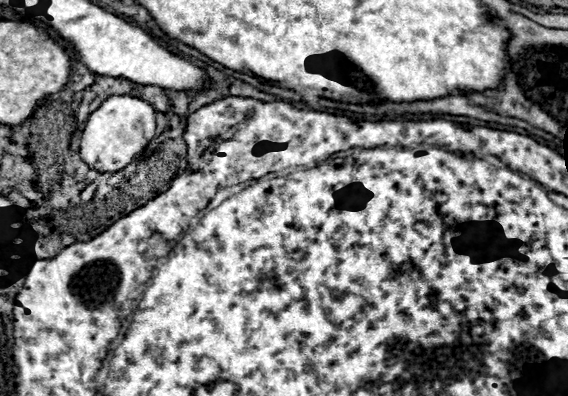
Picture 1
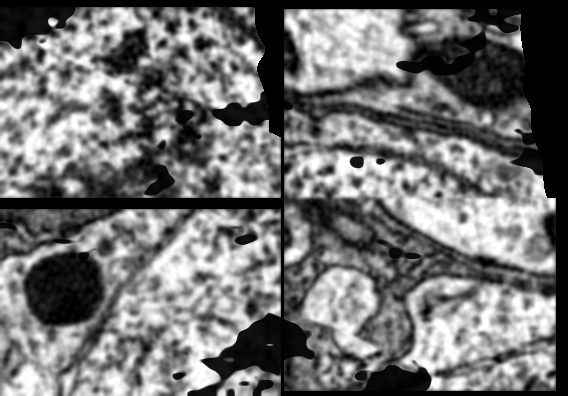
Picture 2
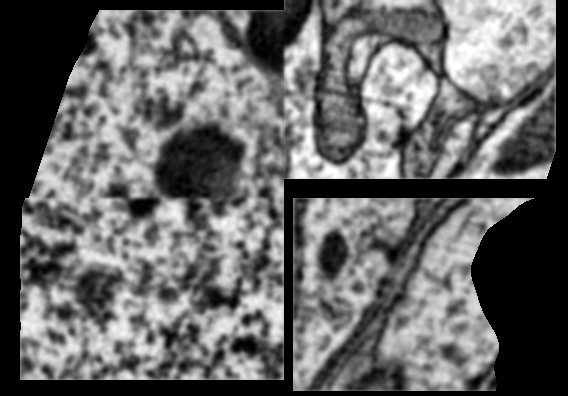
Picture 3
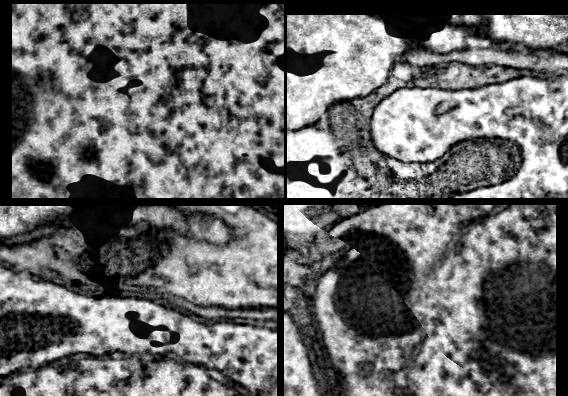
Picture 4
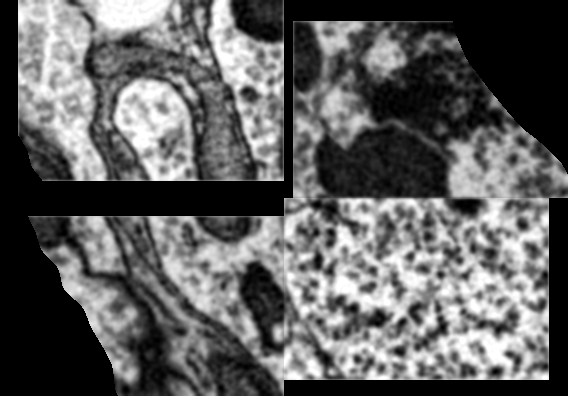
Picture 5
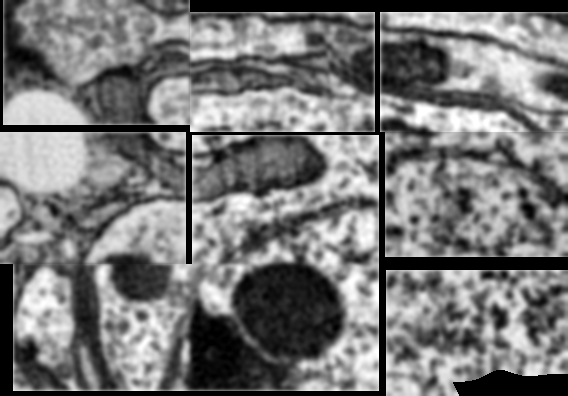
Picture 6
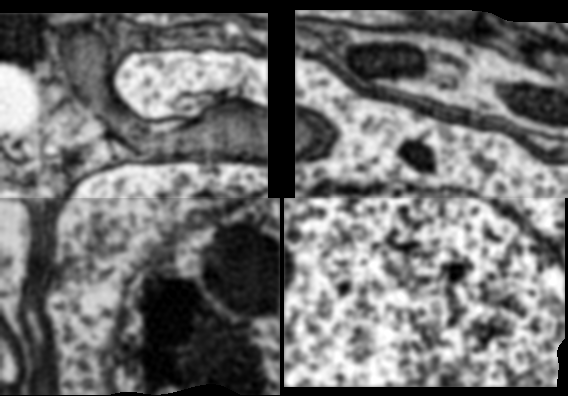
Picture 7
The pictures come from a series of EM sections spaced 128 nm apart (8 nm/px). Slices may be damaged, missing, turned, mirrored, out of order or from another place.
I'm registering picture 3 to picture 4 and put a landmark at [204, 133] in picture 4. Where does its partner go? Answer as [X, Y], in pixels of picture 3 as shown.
[94, 335]

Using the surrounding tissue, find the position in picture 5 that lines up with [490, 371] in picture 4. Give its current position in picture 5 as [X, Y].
[429, 108]

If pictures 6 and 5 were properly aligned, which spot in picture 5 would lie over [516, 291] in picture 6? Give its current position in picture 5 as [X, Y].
[451, 329]

